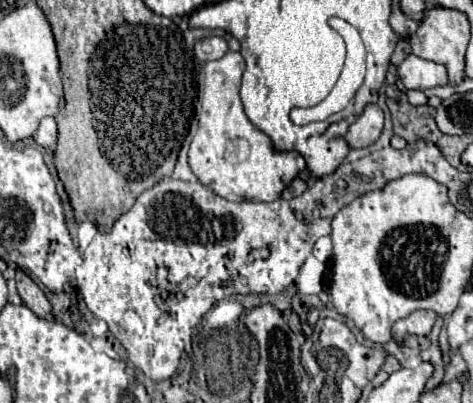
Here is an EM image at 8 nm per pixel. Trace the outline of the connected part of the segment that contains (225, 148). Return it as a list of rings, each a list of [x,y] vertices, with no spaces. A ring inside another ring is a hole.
[[[229,51],[221,59],[209,61],[203,70],[204,79],[199,84],[198,99],[202,104],[201,117],[199,117],[199,131],[191,141],[189,149],[189,165],[193,173],[199,177],[199,181],[215,191],[219,197],[225,197],[229,201],[275,201],[281,197],[283,189],[299,177],[301,171],[305,171],[305,159],[297,151],[275,151],[271,139],[259,131],[245,115],[241,97],[239,97],[239,85],[243,75],[245,63],[241,53]]]

